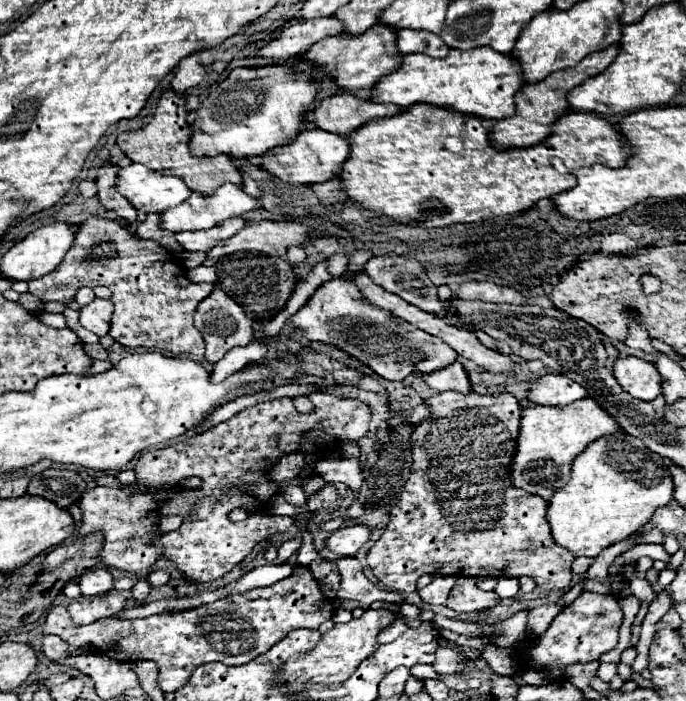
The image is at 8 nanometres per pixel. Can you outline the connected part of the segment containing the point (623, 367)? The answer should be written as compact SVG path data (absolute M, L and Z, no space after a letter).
M618 357L612 373L620 387L640 401L652 401L660 395L660 373L658 369L638 357Z

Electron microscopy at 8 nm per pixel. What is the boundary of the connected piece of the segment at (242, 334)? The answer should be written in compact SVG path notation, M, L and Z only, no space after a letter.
M214 289L204 301L200 301L196 313L194 313L194 327L202 333L206 341L206 361L208 363L218 363L232 347L244 347L254 339L254 329L252 329L252 319L248 319L242 311L242 307L230 299L222 289Z

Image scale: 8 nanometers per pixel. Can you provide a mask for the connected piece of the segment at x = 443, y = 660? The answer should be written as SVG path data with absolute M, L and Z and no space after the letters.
M442 647L436 653L436 665L434 665L434 669L440 675L456 675L456 673L462 673L464 667L466 667L466 661L464 661L462 653L456 653L450 647Z

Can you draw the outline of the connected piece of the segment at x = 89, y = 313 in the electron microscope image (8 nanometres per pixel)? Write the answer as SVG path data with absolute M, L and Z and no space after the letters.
M94 299L90 305L80 309L80 323L98 337L104 337L110 331L112 311L114 305L110 299Z

